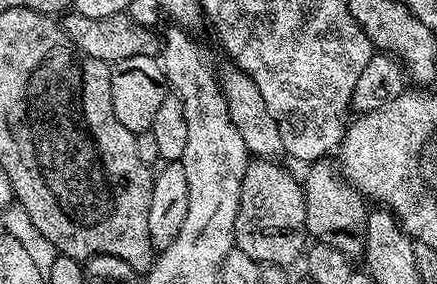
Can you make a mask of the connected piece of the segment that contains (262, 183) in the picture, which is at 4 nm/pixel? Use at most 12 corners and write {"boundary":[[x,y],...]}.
{"boundary":[[252,158],[235,247],[290,268],[309,243],[303,184]]}

